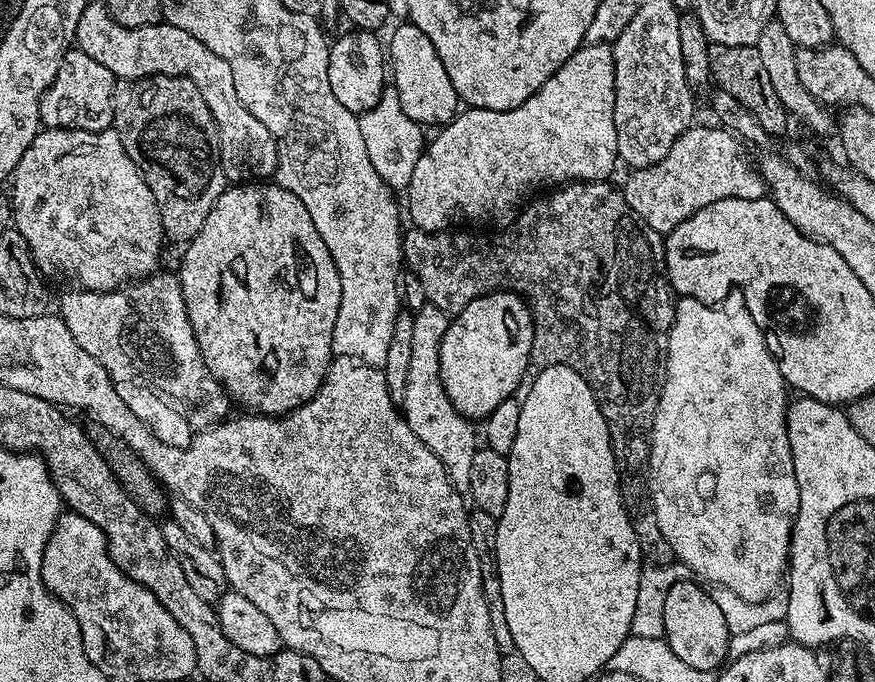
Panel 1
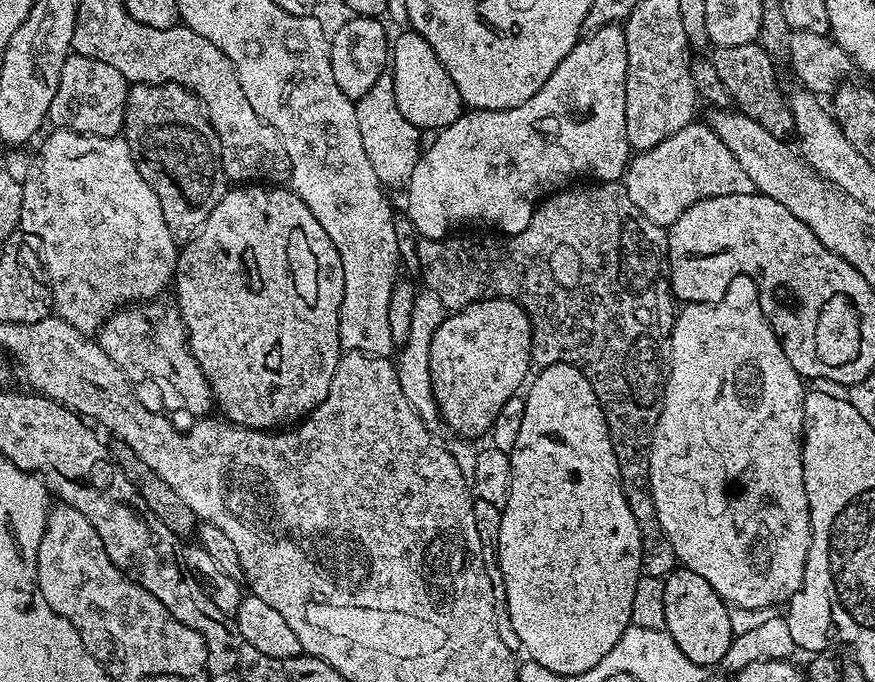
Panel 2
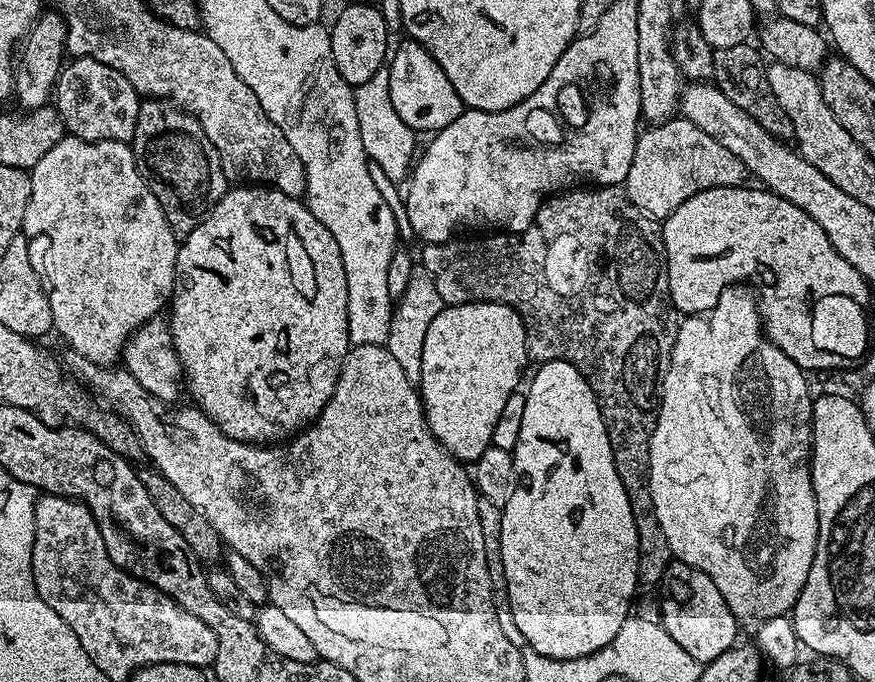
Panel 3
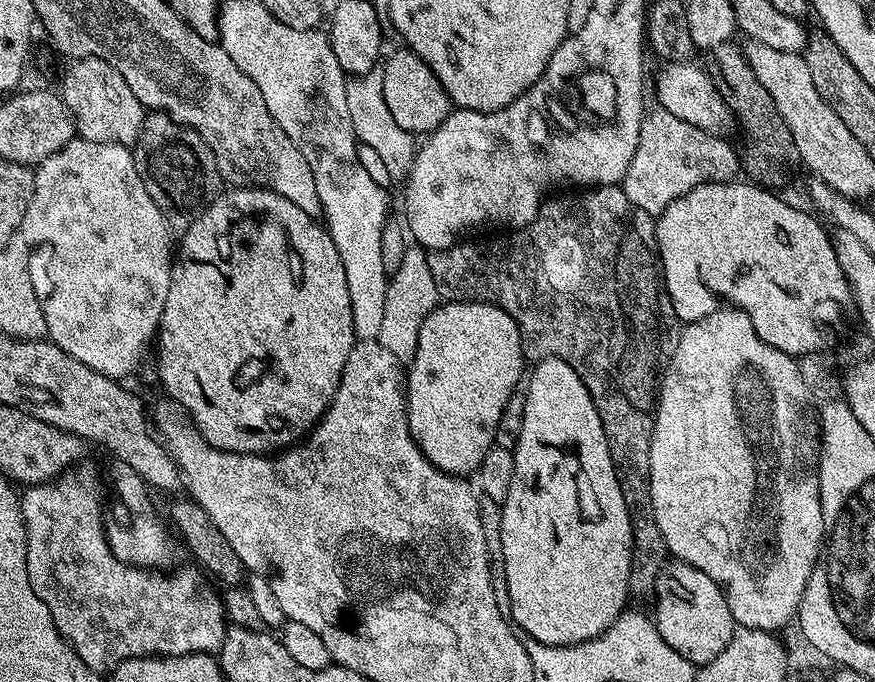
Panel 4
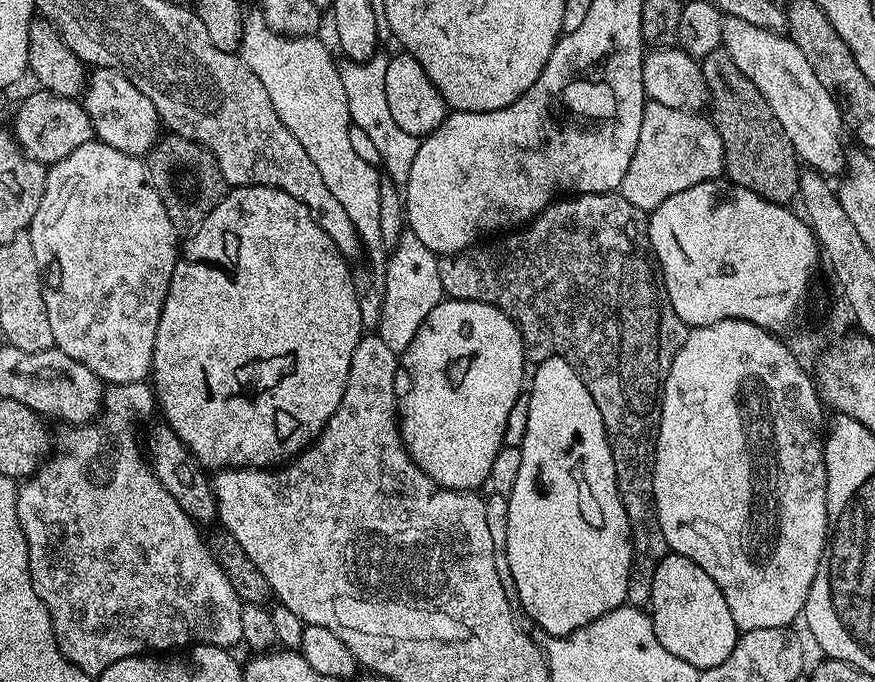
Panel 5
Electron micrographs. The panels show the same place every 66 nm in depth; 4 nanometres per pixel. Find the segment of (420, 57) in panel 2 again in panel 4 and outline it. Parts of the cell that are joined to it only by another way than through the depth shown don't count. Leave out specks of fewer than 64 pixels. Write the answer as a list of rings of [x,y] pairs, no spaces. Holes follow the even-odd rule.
[[[400,46],[400,49],[392,57],[383,61],[382,67],[382,94],[386,97],[386,106],[390,109],[394,122],[402,126],[402,130],[413,134],[430,134],[448,117],[450,101],[442,82],[430,70],[418,54],[414,54],[407,46]]]

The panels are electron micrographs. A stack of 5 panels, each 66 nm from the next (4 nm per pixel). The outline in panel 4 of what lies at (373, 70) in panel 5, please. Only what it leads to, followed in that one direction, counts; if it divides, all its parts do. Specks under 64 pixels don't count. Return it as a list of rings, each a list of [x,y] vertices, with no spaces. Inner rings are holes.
[[[377,66],[361,76],[352,76],[348,80],[346,104],[350,106],[350,122],[356,131],[357,141],[363,147],[365,144],[380,159],[380,164],[390,179],[404,182],[412,173],[418,151],[418,140],[413,133],[402,130],[402,126],[394,122],[394,117],[386,106],[386,97],[382,94],[383,73],[383,67]]]

